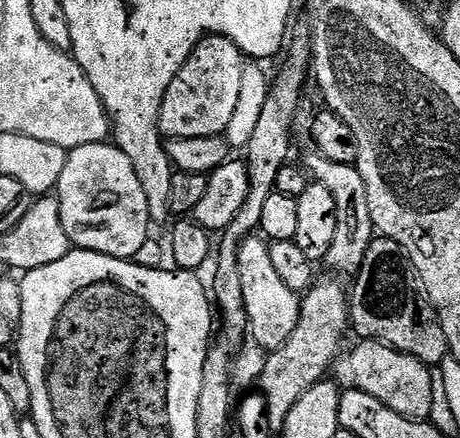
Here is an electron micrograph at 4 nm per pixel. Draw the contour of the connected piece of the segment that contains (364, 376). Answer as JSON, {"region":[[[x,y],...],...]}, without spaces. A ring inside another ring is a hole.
{"region":[[[358,340],[356,344],[349,353],[352,388],[373,395],[379,403],[383,403],[383,407],[391,407],[391,411],[407,419],[429,421],[433,413],[433,389],[435,393],[435,377],[429,374],[432,373],[430,366],[378,341]]]}

